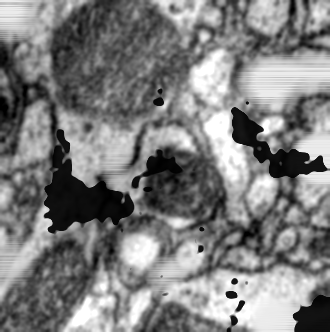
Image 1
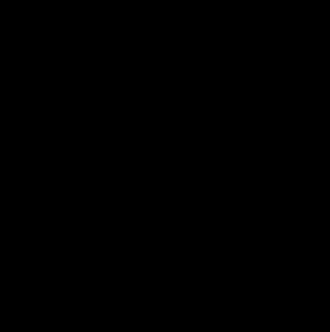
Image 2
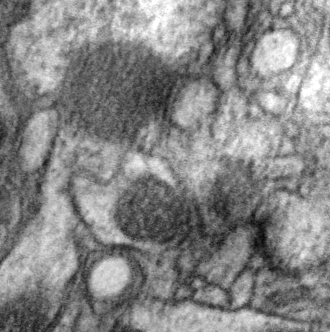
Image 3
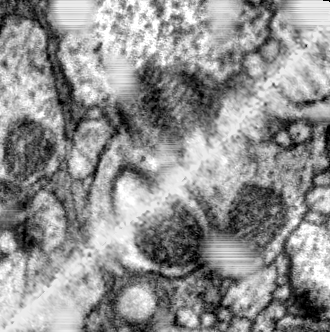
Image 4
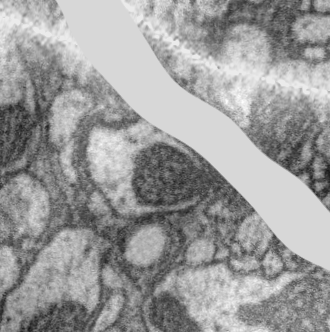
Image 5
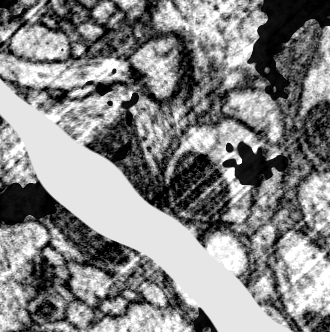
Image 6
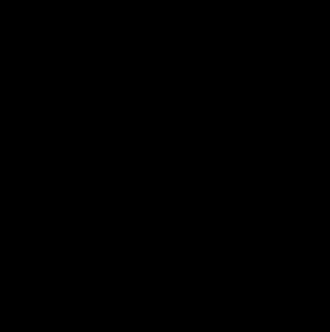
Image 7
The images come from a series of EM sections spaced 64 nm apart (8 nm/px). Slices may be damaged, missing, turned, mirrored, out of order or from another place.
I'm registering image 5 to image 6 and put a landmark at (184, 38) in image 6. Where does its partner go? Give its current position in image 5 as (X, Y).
(197, 17)

